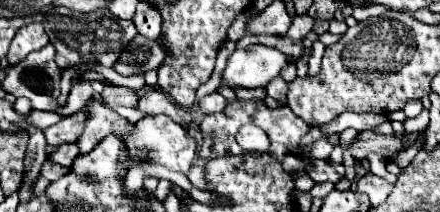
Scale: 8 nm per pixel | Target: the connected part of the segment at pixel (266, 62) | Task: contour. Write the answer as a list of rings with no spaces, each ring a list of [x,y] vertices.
[[[249,46],[237,48],[221,72],[221,84],[229,88],[267,86],[287,66],[287,56],[275,48]]]

